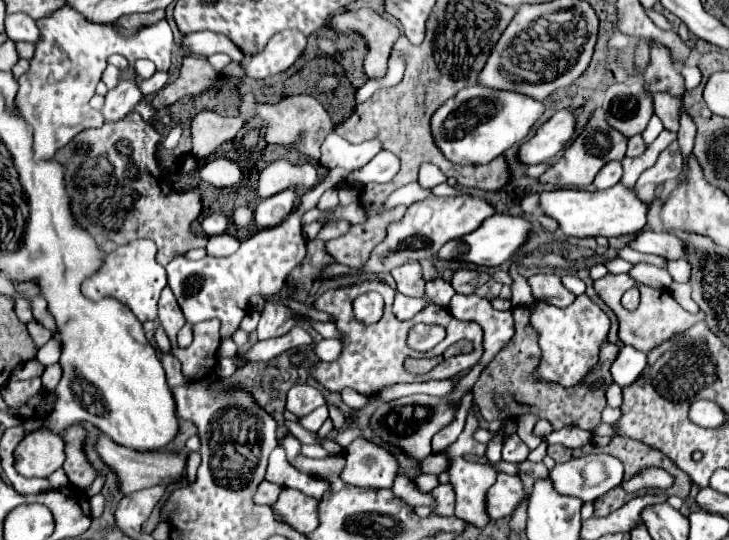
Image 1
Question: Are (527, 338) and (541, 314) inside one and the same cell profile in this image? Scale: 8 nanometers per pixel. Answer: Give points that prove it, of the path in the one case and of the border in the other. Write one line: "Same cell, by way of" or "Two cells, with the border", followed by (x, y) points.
Two cells, with the border (531, 308), (530, 323), (538, 332), (538, 343), (542, 350), (542, 358), (536, 371), (536, 377), (550, 383), (559, 383)

